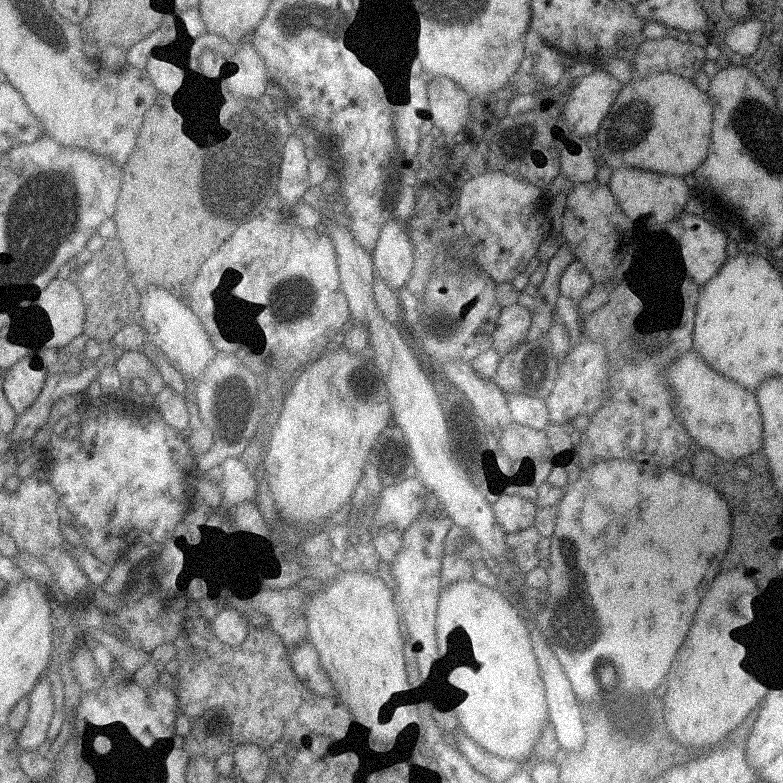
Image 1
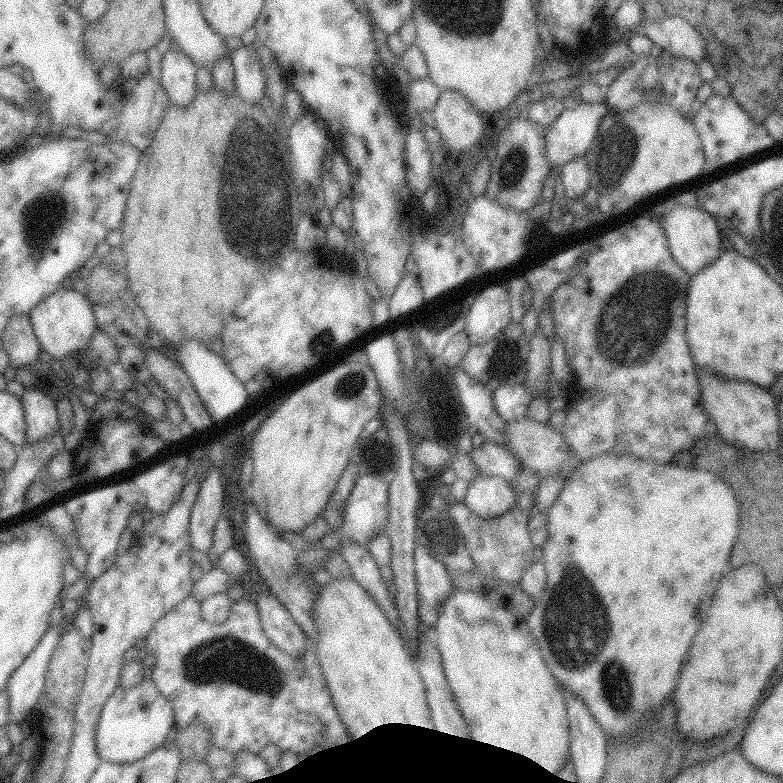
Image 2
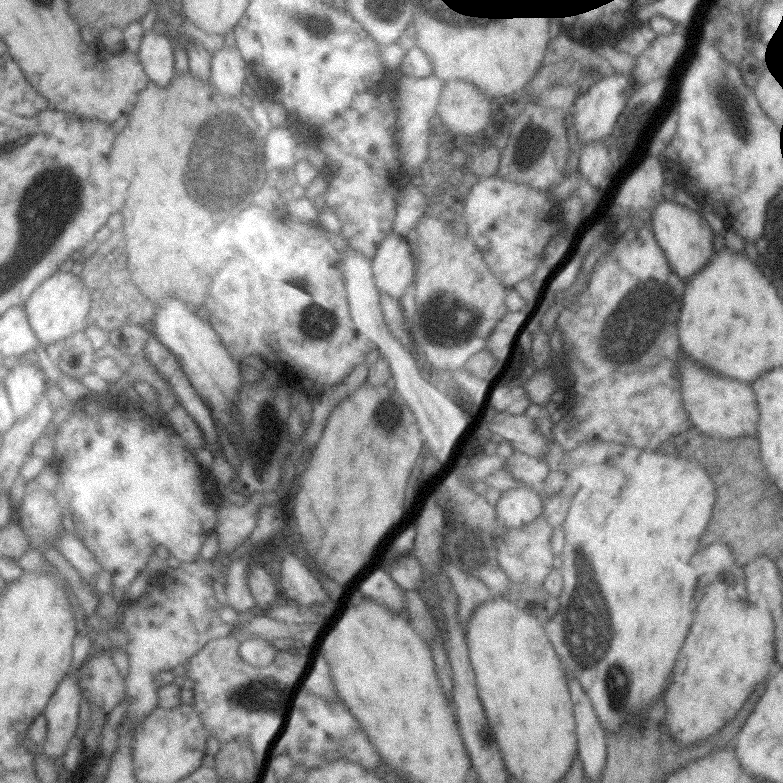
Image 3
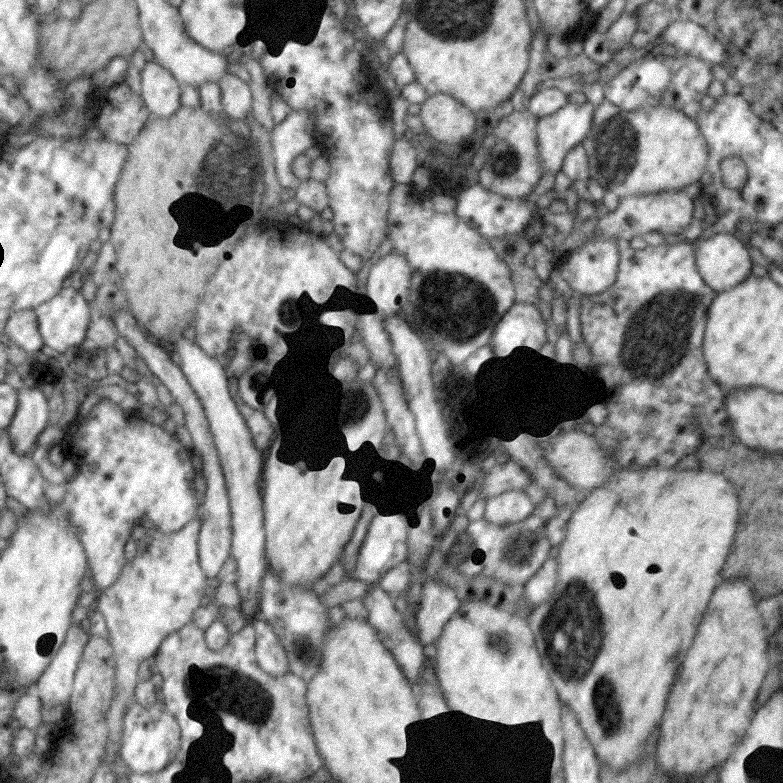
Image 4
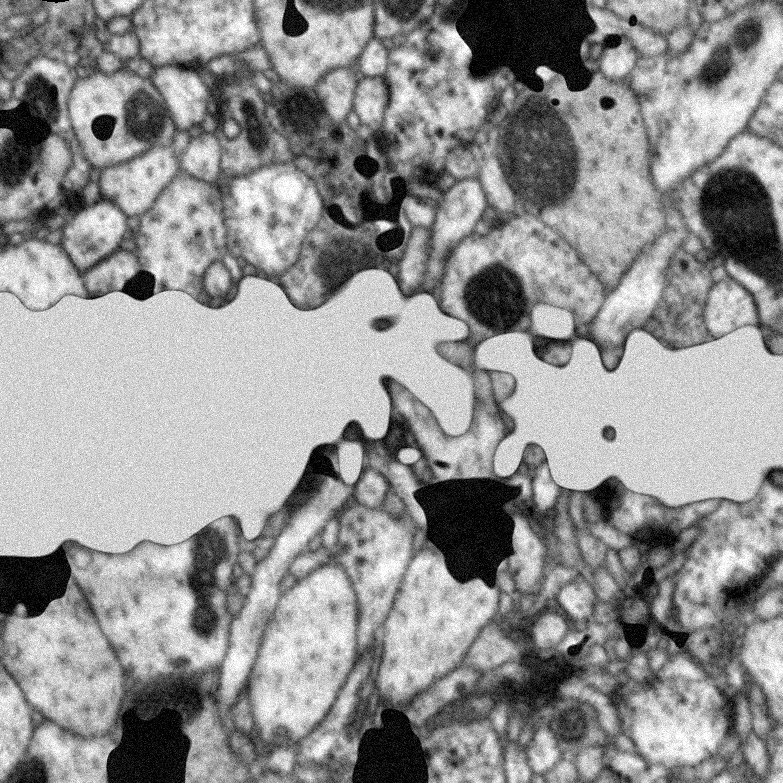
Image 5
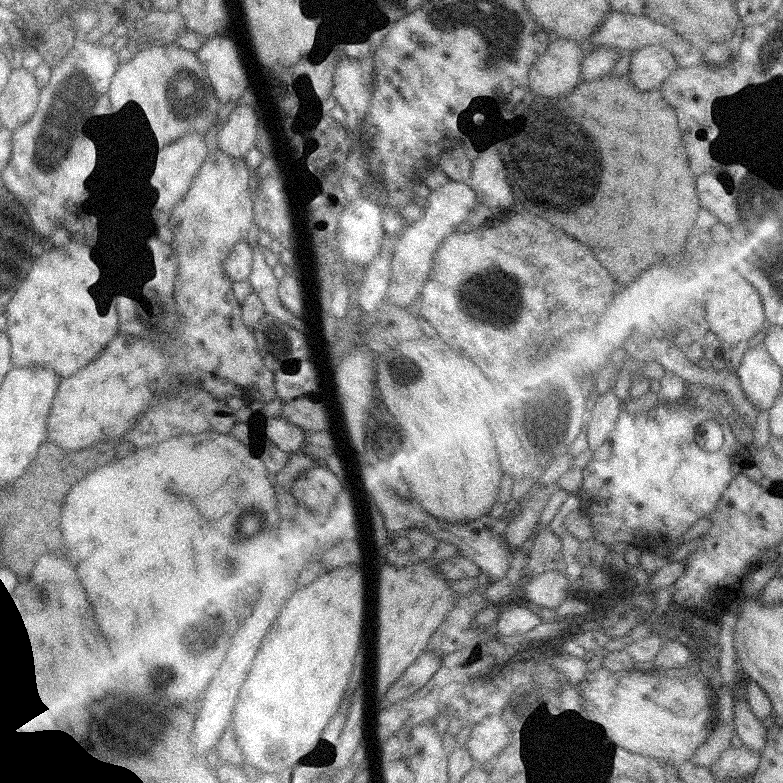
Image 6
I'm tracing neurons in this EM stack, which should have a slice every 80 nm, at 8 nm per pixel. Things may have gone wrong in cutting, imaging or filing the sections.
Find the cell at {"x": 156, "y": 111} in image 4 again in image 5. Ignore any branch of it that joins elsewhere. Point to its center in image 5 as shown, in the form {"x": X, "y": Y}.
{"x": 619, "y": 56}

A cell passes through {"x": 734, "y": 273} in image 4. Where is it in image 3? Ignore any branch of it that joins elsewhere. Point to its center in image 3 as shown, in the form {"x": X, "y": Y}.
{"x": 682, "y": 233}

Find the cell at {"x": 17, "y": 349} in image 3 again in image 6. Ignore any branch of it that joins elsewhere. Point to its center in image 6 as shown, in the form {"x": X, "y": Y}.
{"x": 782, "y": 344}

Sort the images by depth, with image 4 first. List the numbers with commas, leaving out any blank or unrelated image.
4, 2, 3, 1, 6, 5

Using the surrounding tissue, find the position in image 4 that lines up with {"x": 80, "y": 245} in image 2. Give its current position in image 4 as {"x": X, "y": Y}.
{"x": 75, "y": 245}

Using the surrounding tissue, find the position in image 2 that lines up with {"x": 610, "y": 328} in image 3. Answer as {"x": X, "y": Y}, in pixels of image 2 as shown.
{"x": 612, "y": 315}

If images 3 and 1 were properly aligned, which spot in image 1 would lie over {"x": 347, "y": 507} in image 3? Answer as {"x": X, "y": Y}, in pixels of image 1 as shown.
{"x": 312, "y": 468}

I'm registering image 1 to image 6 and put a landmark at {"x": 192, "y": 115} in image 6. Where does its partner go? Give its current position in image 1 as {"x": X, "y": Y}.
{"x": 627, "y": 141}

